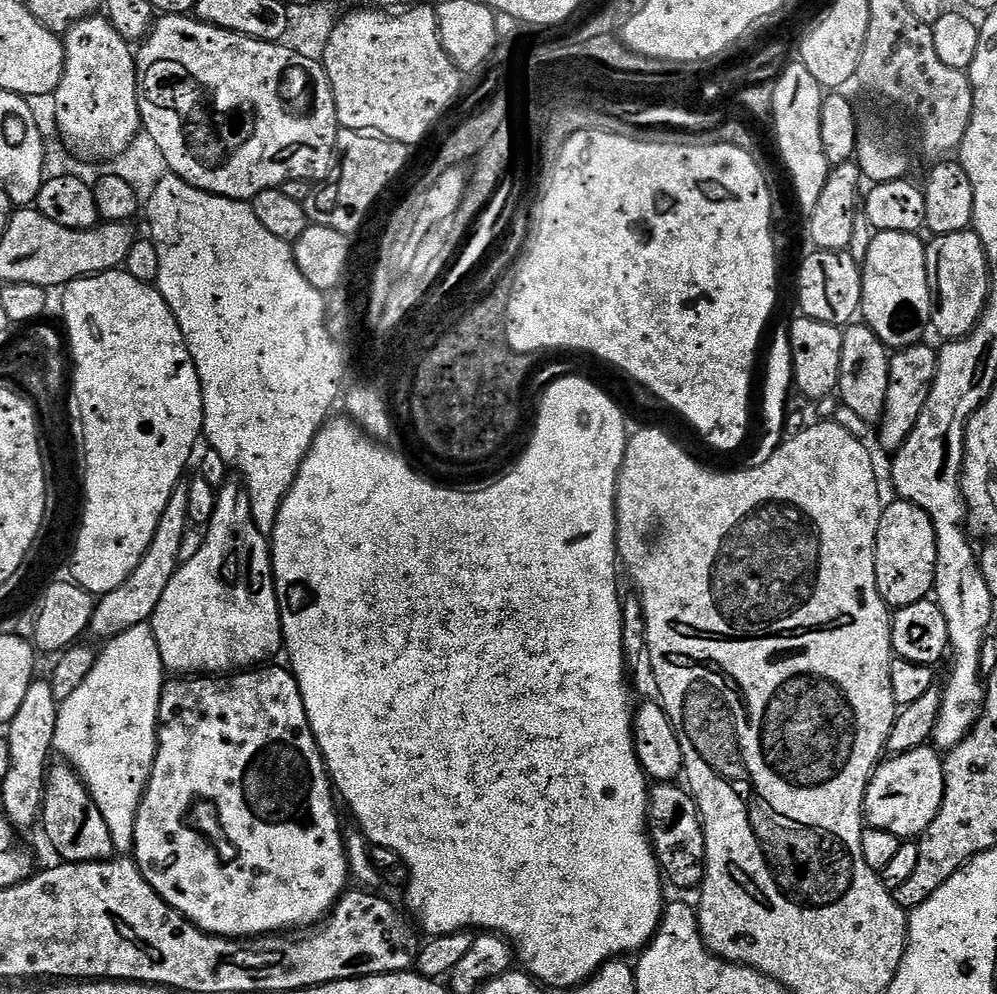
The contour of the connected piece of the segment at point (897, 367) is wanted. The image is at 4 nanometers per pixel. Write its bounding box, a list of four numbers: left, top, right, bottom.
[878,343,937,454]

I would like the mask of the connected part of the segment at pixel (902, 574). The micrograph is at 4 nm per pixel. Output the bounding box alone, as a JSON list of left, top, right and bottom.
[874,498,936,610]

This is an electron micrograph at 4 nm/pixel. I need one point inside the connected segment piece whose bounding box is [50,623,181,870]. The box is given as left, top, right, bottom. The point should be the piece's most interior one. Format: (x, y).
(100, 741)

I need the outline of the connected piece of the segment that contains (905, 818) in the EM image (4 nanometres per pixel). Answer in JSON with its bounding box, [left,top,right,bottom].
[864,747,944,838]

